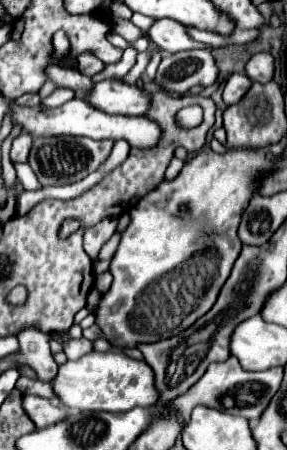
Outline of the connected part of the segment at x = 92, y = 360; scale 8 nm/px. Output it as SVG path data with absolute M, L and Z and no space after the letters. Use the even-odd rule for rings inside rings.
M121 350L91 352L75 362L67 362L59 368L53 380L55 394L63 408L77 408L89 412L129 412L135 406L153 406L159 400L155 386L155 374L145 360L133 360Z

